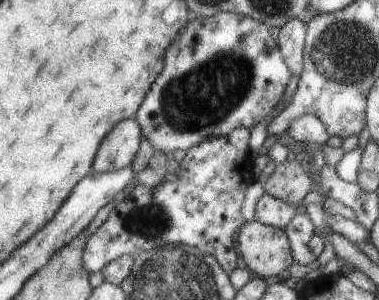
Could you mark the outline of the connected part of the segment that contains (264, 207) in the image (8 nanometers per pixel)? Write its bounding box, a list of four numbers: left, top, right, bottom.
[255,193,297,230]

